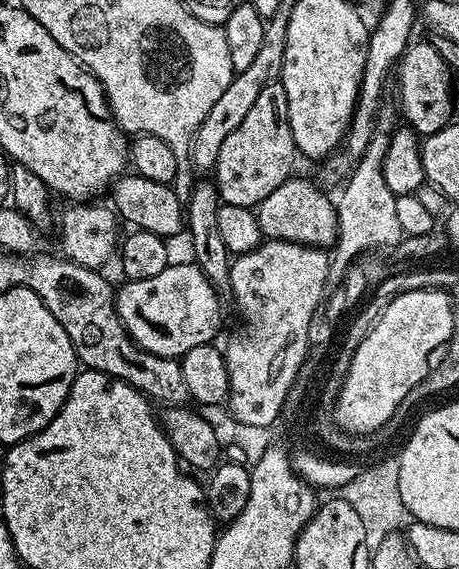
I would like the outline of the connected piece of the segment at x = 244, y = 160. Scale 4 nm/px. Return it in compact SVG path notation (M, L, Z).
M279 80L270 82L266 87L262 87L262 92L258 95L254 107L250 107L250 112L246 114L246 119L242 119L240 126L235 129L222 143L222 151L218 151L218 163L214 170L214 184L219 193L219 200L226 205L234 207L246 207L252 209L270 195L270 191L282 187L289 177L293 176L298 158L298 150L294 143L294 135L290 131L290 119L288 118L288 108L286 107L286 91Z

